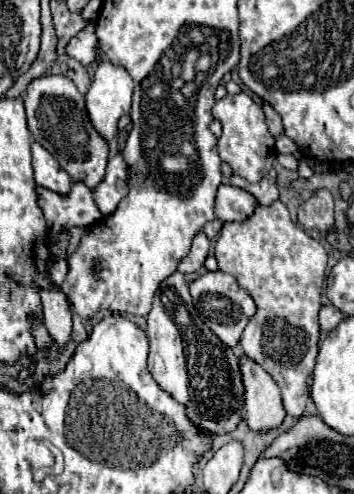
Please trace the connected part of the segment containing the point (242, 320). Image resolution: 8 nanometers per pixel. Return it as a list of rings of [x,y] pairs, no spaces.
[[[205,272],[203,276],[195,278],[189,284],[191,296],[193,296],[193,304],[199,312],[199,316],[203,318],[203,322],[219,336],[219,340],[223,344],[227,344],[229,348],[237,346],[239,338],[241,338],[241,324],[243,328],[247,326],[249,318],[255,314],[255,302],[253,298],[237,284],[237,280],[227,274],[227,272]]]

